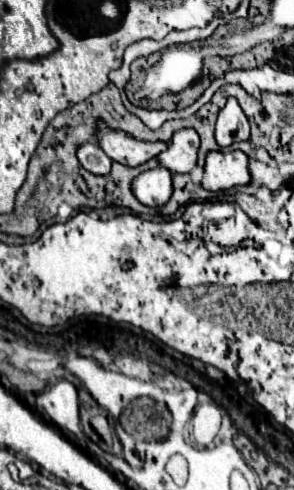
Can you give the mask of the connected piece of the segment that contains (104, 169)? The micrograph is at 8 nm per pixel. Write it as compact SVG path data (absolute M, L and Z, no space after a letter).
M86 142L86 144L80 144L78 150L76 150L76 156L80 160L80 164L92 172L92 174L108 174L110 172L110 166L112 166L112 160L104 154L104 150L94 144L94 142Z

